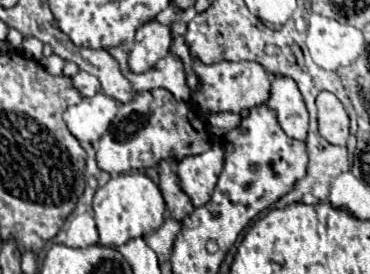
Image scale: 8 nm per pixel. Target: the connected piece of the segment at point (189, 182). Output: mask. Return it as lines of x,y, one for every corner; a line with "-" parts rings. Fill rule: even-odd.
216,142
210,150
180,160
176,172
180,176
182,190
192,198
194,206
204,206
210,200
210,194
224,168
224,158
224,148

